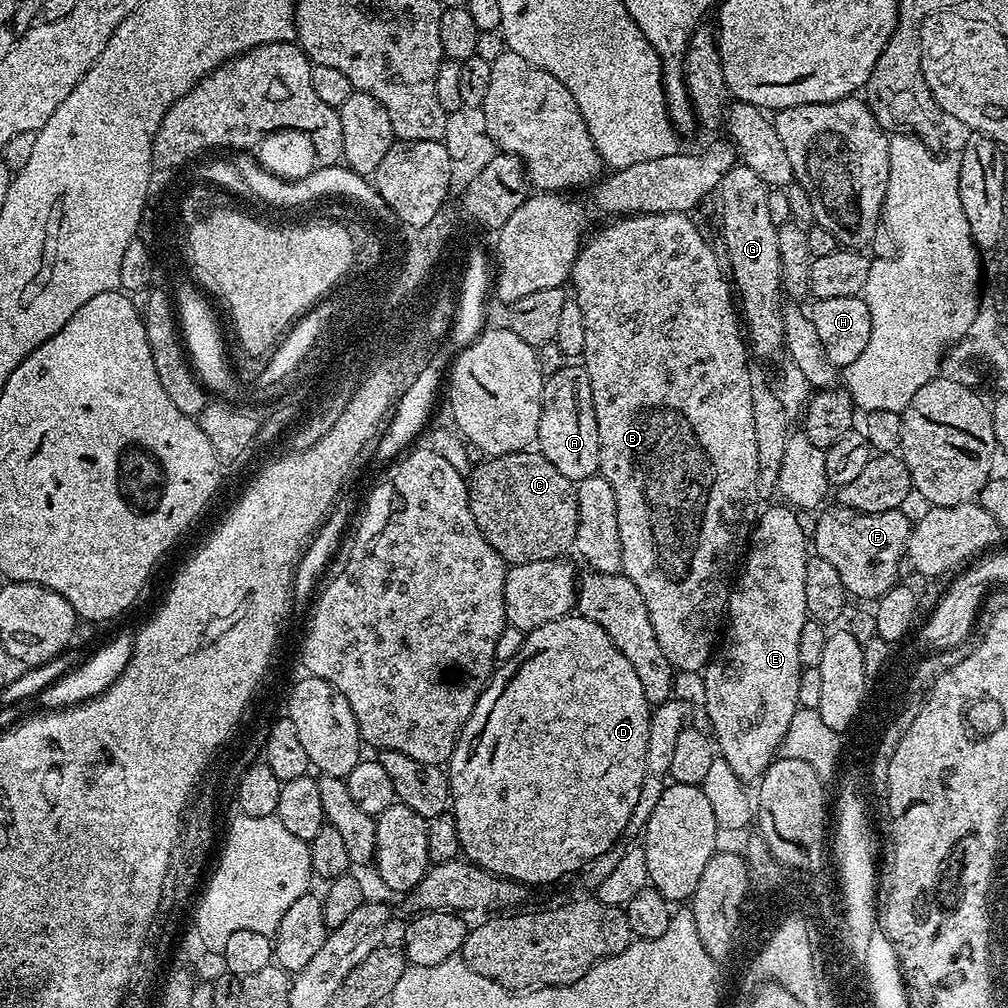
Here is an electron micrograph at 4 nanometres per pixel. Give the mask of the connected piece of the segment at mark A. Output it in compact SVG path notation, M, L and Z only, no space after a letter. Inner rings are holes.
M565 363L563 368L545 379L536 444L538 451L544 457L561 474L566 474L566 478L574 482L585 480L599 473L598 422L594 414L590 378L579 363Z

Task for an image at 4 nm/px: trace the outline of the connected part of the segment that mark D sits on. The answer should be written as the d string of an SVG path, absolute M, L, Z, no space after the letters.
M569 614L558 618L554 622L546 622L542 626L538 626L532 632L527 633L522 642L522 646L518 650L518 654L514 654L514 658L503 661L503 663L499 665L498 670L493 671L492 679L484 685L482 694L478 698L478 702L474 706L474 710L470 714L466 726L460 732L456 740L451 759L448 760L446 764L448 787L450 789L450 811L456 818L461 853L463 853L471 863L477 864L479 868L485 868L487 872L491 872L494 876L505 876L508 880L517 880L522 885L531 886L531 884L552 884L555 880L560 880L563 876L570 875L575 868L576 871L583 869L586 862L598 858L603 852L610 851L617 841L619 841L616 839L618 839L620 835L622 837L625 835L628 823L630 822L630 814L634 814L634 806L638 803L638 792L642 790L642 782L646 774L646 738L650 738L651 717L650 705L646 694L642 694L642 682L638 682L638 674L634 674L634 666L630 666L630 662L626 662L626 658L614 646L614 642L606 634L606 630L602 630L602 626L590 622L585 616Z

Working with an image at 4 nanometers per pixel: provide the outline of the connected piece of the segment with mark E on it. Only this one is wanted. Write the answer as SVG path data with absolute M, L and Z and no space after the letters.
M783 507L768 508L765 512L763 509L759 513L750 537L750 547L747 549L746 559L743 561L742 571L739 573L739 576L741 575L740 581L737 584L735 581L734 591L728 598L728 611L726 613L728 633L726 633L726 628L718 651L709 660L707 668L702 673L704 685L706 686L706 714L712 723L710 732L718 749L719 759L730 762L730 768L734 770L734 774L738 774L741 780L745 782L752 782L752 779L755 781L757 778L762 777L768 767L772 765L773 760L777 759L782 738L786 738L786 730L790 730L790 718L794 718L797 708L800 707L798 702L798 678L802 671L802 665L798 658L798 634L802 634L802 626L810 618L806 610L806 562L810 555L810 544L806 539L806 528L804 532L799 518L796 517L799 515L791 507Z

